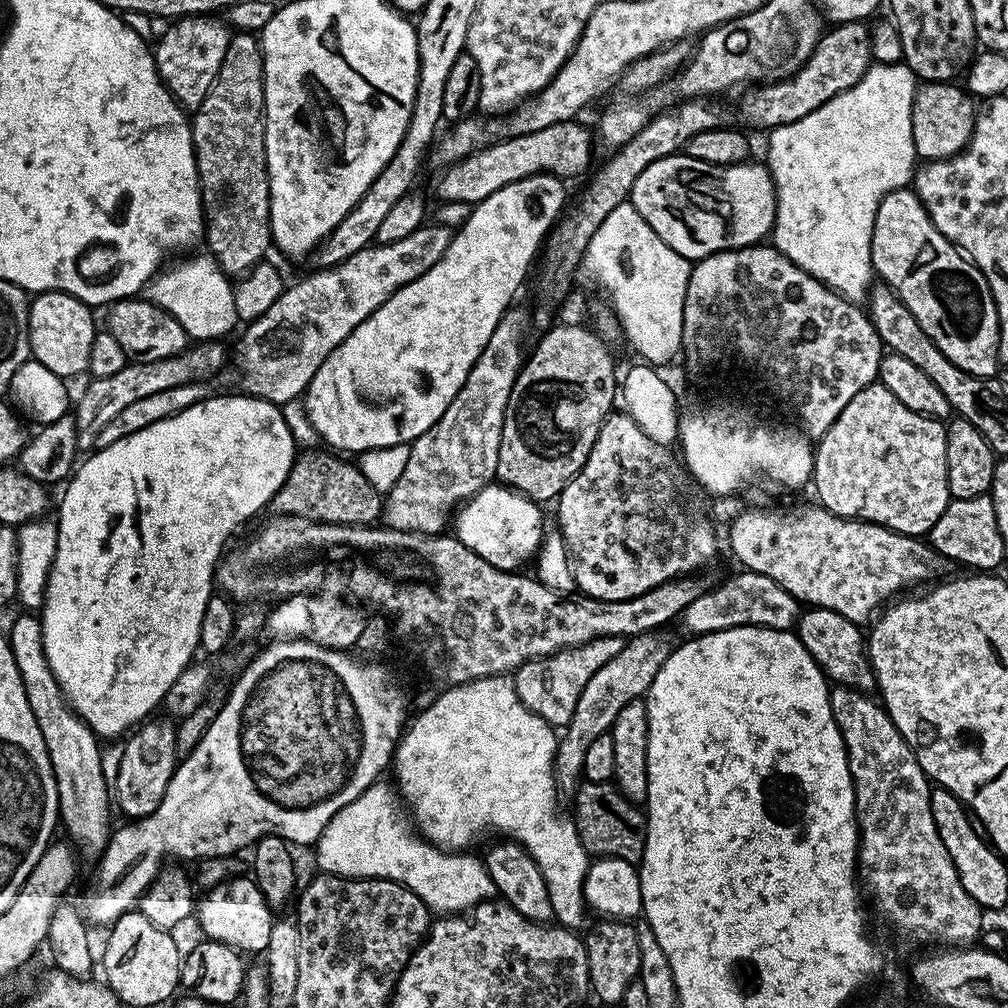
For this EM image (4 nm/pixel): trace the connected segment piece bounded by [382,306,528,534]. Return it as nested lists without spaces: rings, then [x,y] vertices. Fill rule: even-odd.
[[[513,306],[504,313],[494,334],[490,334],[490,342],[486,342],[482,354],[478,354],[478,362],[474,362],[462,390],[458,390],[458,394],[454,394],[454,402],[446,406],[446,414],[442,414],[442,418],[438,418],[438,422],[434,422],[426,434],[412,441],[410,458],[406,458],[406,470],[402,470],[402,478],[398,478],[382,504],[382,520],[387,527],[403,532],[443,533],[444,523],[447,520],[449,523],[454,509],[496,480],[506,406],[510,402],[510,390],[526,359],[524,327],[527,324],[528,316],[519,306]]]

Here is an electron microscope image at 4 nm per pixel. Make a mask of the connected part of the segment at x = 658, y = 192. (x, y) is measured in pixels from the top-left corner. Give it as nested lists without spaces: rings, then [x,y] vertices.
[[[687,154],[667,156],[650,162],[638,182],[634,182],[630,203],[642,214],[642,218],[670,246],[693,262],[710,254],[725,252],[731,248],[748,248],[761,243],[771,233],[776,223],[776,184],[772,173],[763,163],[741,162],[739,164],[711,164]]]

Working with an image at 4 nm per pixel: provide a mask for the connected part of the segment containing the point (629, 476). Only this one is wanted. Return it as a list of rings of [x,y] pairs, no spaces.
[[[616,410],[604,420],[604,426],[601,428],[582,470],[569,484],[560,491],[558,499],[555,501],[556,520],[560,537],[564,539],[566,551],[570,557],[572,565],[572,579],[575,587],[581,593],[595,600],[609,600],[618,602],[626,598],[638,598],[638,594],[646,594],[646,590],[654,590],[666,582],[677,579],[681,576],[699,573],[699,568],[704,568],[716,556],[716,528],[712,525],[712,520],[696,505],[696,500],[692,497],[692,488],[689,473],[685,465],[679,459],[671,456],[669,449],[665,445],[654,442],[650,434],[646,434],[636,425],[634,418],[628,415],[627,411]]]

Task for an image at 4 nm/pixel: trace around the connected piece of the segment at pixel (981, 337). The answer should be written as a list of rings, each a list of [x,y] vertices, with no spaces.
[[[911,187],[899,188],[882,202],[874,218],[872,231],[872,267],[881,281],[888,283],[910,314],[918,318],[918,326],[962,370],[975,376],[992,378],[997,375],[1000,363],[1000,319],[990,286],[984,275],[972,265],[972,261],[934,226],[930,214],[924,209],[924,203],[916,196]]]

